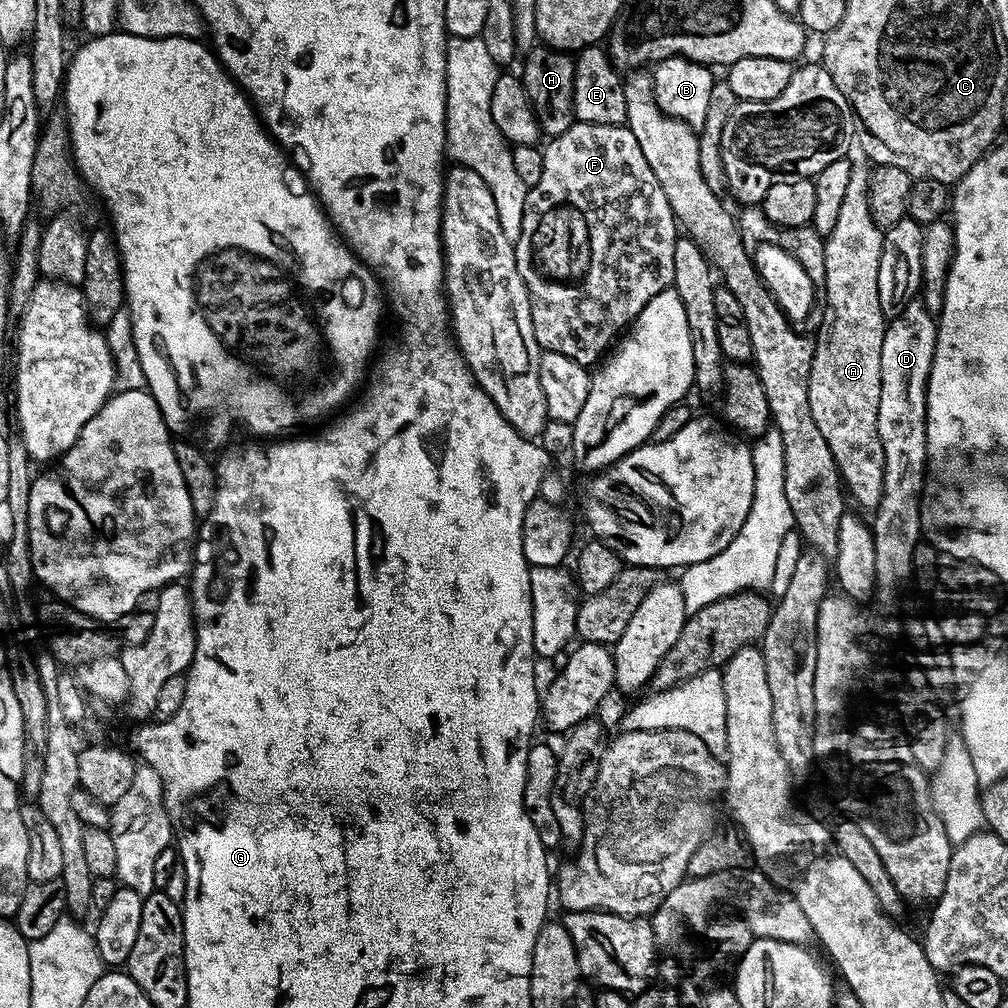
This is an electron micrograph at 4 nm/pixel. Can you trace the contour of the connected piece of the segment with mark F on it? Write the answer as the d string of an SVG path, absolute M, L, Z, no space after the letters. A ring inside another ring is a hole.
M574 122L565 132L551 137L547 143L548 145L543 145L542 148L544 154L542 178L538 178L538 186L528 190L526 206L522 214L522 230L518 239L514 241L516 265L518 266L518 274L522 274L522 282L528 291L532 321L534 322L534 338L540 343L541 349L546 352L566 354L566 358L570 358L574 362L592 366L609 351L613 341L635 321L638 313L646 306L646 302L650 302L650 298L654 298L659 292L672 286L674 246L678 239L678 225L676 216L670 210L666 190L662 190L658 178L654 178L654 170L650 170L650 165L646 162L646 158L638 146L638 138L634 138L634 134L630 134L628 127L619 124Z

